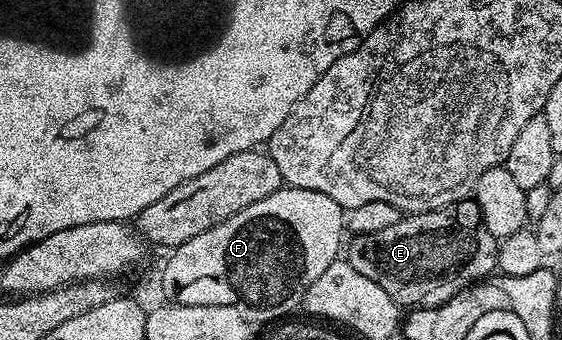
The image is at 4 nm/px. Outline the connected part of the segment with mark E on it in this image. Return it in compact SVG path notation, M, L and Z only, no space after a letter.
M471 198L460 200L449 208L400 215L399 220L393 222L393 226L360 236L352 235L350 240L345 248L347 263L353 266L353 270L357 270L357 274L365 274L365 278L377 282L377 286L381 286L385 294L389 294L389 298L393 298L396 304L407 310L436 308L439 304L444 304L464 288L470 288L472 284L490 277L499 262L500 241L496 240L493 234L489 234L481 218L481 210Z

